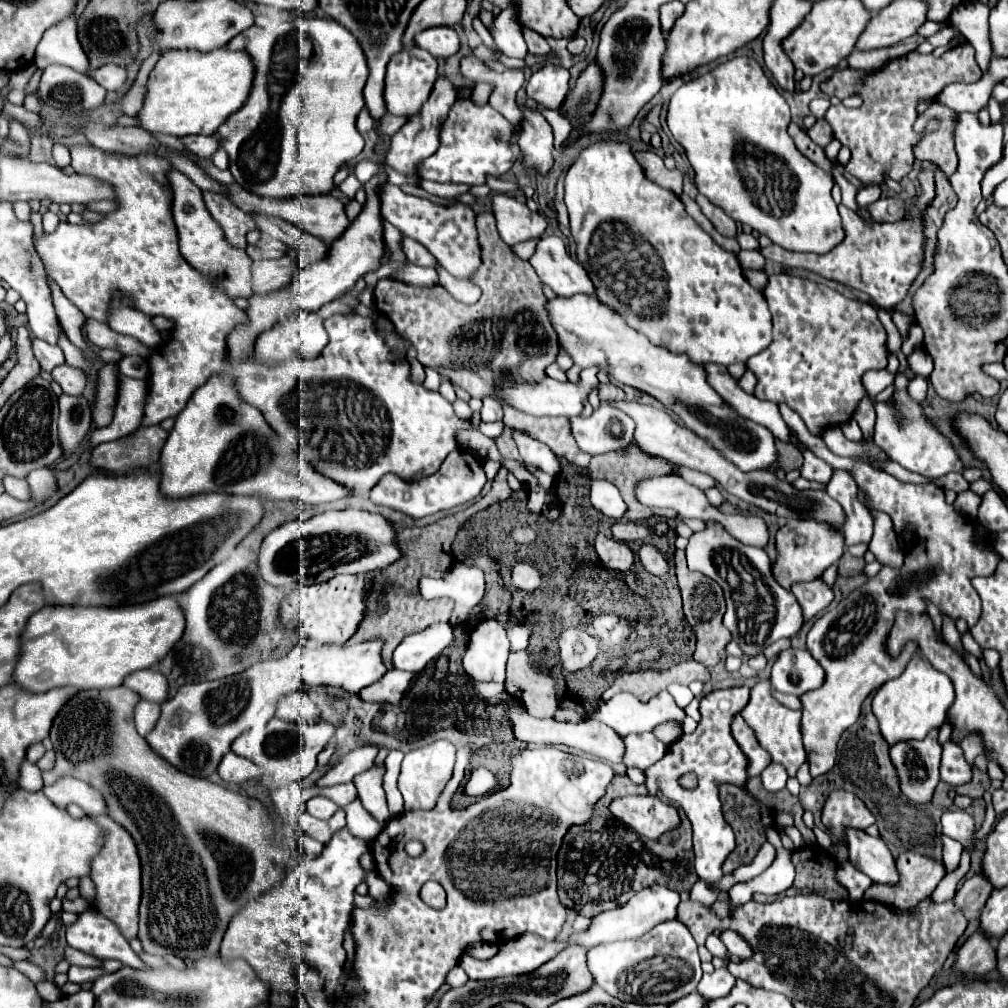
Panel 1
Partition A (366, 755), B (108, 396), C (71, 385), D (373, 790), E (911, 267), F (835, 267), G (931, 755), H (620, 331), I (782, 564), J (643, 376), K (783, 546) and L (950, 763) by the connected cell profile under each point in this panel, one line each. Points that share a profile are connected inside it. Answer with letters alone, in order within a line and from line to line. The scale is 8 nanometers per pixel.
A
B
C
D
E F
G
H J
I K
L

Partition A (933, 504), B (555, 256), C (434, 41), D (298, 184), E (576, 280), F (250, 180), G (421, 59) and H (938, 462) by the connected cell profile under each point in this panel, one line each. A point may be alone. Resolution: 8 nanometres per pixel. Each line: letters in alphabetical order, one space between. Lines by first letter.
A
B E
C
D F
G
H

